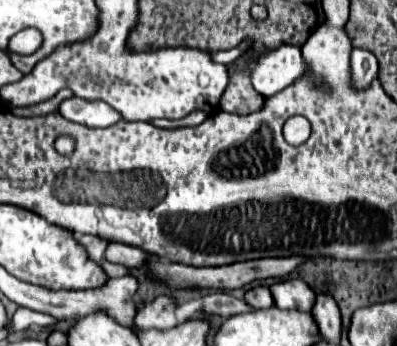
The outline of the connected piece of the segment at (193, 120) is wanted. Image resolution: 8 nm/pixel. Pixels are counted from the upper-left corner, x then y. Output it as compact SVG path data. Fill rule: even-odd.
M197 110L185 118L177 121L171 121L167 119L155 119L149 120L149 124L157 126L157 128L181 128L181 127L193 127L198 126L207 119L208 115L205 112Z

